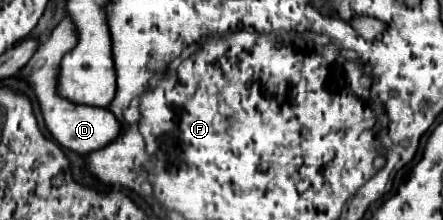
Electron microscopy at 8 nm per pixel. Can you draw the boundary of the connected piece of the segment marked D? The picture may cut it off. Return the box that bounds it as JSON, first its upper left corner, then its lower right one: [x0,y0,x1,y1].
[22,17,122,155]

